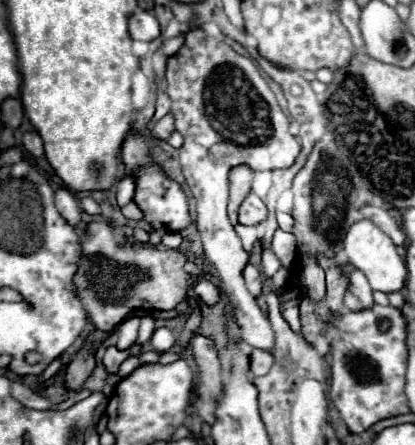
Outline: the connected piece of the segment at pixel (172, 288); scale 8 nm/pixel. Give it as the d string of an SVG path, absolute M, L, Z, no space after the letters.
M90 222L84 238L82 238L82 258L78 262L78 270L72 278L76 294L86 310L86 316L92 320L96 330L110 332L114 330L132 310L172 310L176 308L188 294L188 288L194 286L190 274L184 272L186 256L178 250L160 250L160 248L132 248L112 226L106 222Z

